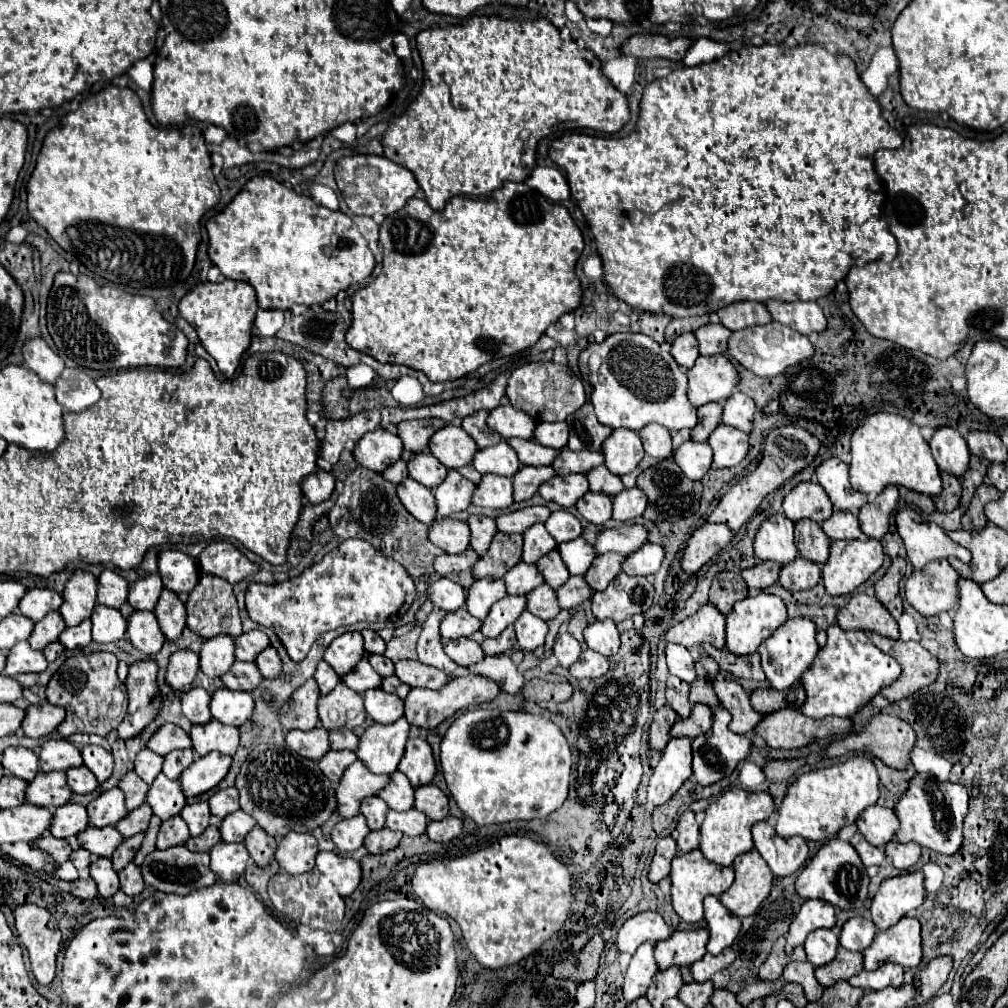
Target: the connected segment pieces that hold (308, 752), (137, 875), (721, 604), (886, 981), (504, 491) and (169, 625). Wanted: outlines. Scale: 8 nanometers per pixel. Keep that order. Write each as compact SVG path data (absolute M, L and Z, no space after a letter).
M323 727L313 729L313 731L293 729L285 733L285 743L287 747L295 749L301 757L317 761L319 757L323 757L329 751L329 733Z
M131 863L131 865L125 865L119 873L119 883L121 883L121 891L125 893L125 895L131 895L131 897L135 897L135 895L139 895L141 891L143 891L143 887L145 887L145 883L143 883L143 877L141 877L141 871L139 871L139 867L135 865L135 863Z
M719 571L717 577L711 583L709 591L709 601L723 613L727 615L729 609L733 607L735 601L747 597L747 585L739 573L731 571Z
M883 963L875 971L863 969L855 977L851 977L849 983L853 987L863 987L863 989L885 989L889 985L899 987L899 985L903 985L903 967L895 965L895 963Z
M487 473L477 483L473 493L473 505L491 507L491 509L505 509L513 503L513 485L509 477Z
M163 589L153 613L157 617L157 623L163 635L169 641L175 641L181 637L181 631L185 629L185 605L175 593L171 593L169 589Z

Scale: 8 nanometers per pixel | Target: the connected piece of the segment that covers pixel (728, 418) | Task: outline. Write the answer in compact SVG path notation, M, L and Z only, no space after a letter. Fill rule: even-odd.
M735 391L735 393L731 393L731 397L727 397L727 401L723 405L721 423L733 425L733 427L749 433L751 425L753 425L753 413L755 413L753 399L743 395L741 391Z

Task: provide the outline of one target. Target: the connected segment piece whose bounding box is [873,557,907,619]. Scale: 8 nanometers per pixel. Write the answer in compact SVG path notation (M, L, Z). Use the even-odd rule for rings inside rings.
M895 557L889 571L879 581L875 581L875 585L873 585L875 597L887 607L887 611L895 619L899 619L903 613L903 603L901 603L901 595L899 595L899 581L905 575L905 567L907 567L905 559Z

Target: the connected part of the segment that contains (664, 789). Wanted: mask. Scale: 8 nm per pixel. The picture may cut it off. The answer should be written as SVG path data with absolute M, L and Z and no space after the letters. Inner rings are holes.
M673 737L649 779L647 799L653 805L663 805L691 777L691 773L691 739Z

